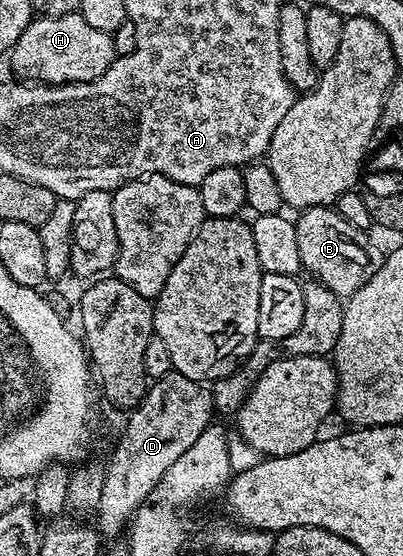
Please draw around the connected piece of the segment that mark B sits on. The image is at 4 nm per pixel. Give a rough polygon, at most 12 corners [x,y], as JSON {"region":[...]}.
{"region":[[333,206],[295,218],[300,261],[339,297],[384,254]]}

